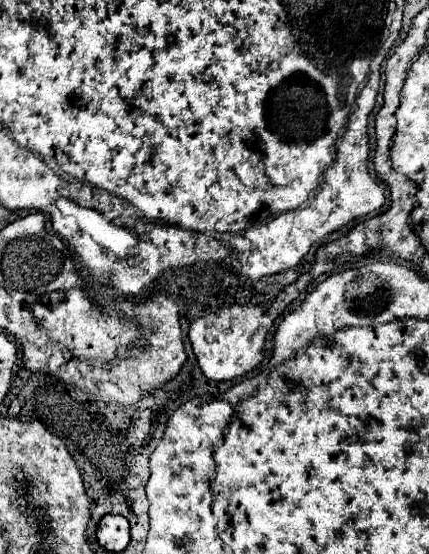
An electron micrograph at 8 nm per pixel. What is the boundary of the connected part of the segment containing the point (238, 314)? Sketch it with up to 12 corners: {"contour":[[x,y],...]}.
{"contour":[[270,303],[220,307],[190,323],[202,373],[230,381],[264,359]]}

